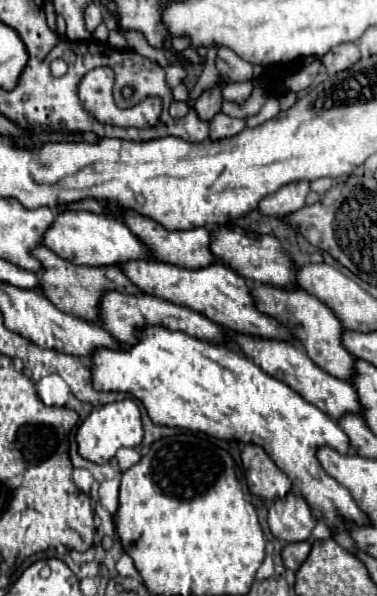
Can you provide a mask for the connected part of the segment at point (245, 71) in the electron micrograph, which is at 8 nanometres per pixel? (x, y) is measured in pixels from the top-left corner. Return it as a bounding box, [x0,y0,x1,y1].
[216,47,252,83]

